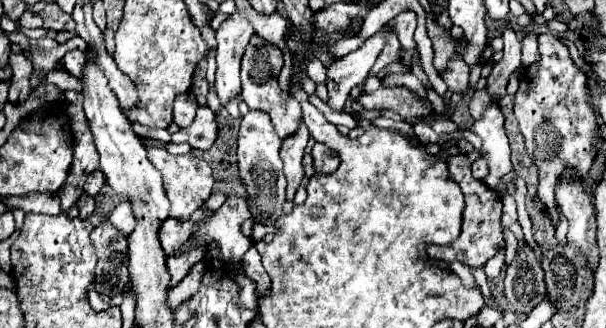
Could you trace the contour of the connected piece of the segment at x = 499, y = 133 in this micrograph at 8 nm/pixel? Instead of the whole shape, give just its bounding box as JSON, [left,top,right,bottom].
[471,106,513,196]

